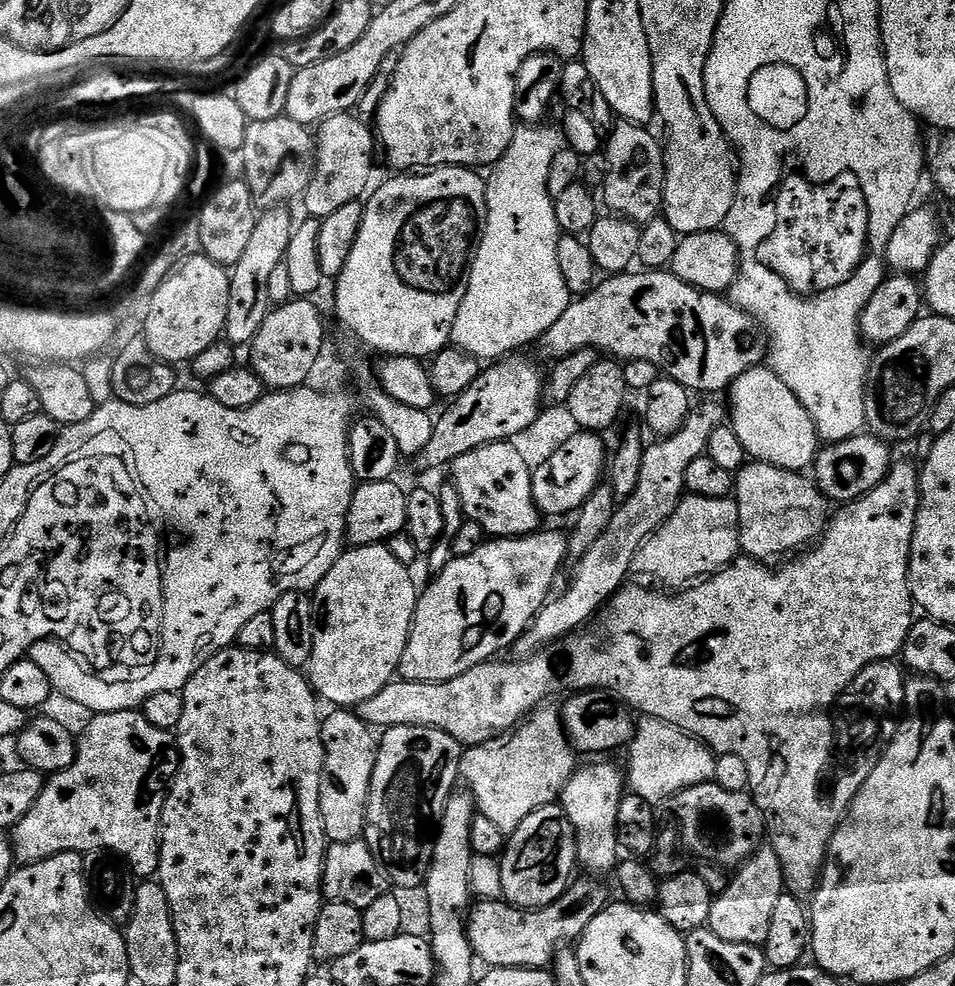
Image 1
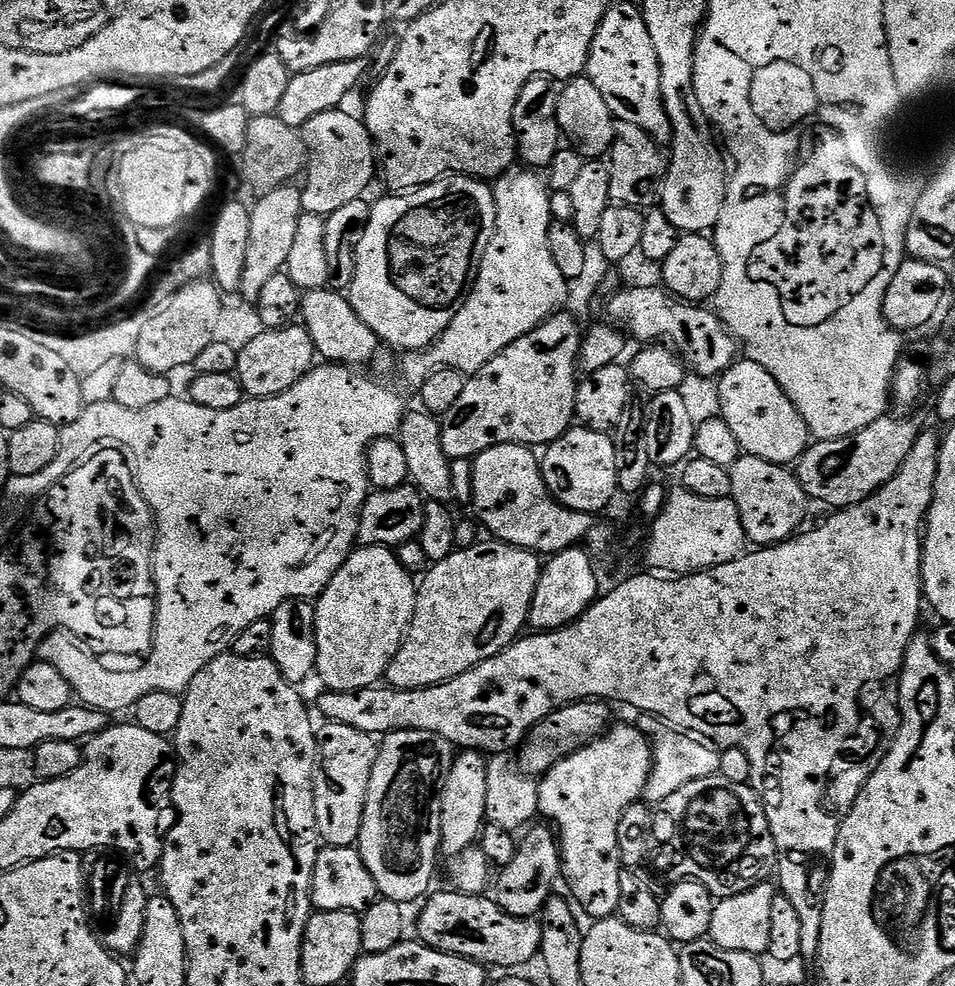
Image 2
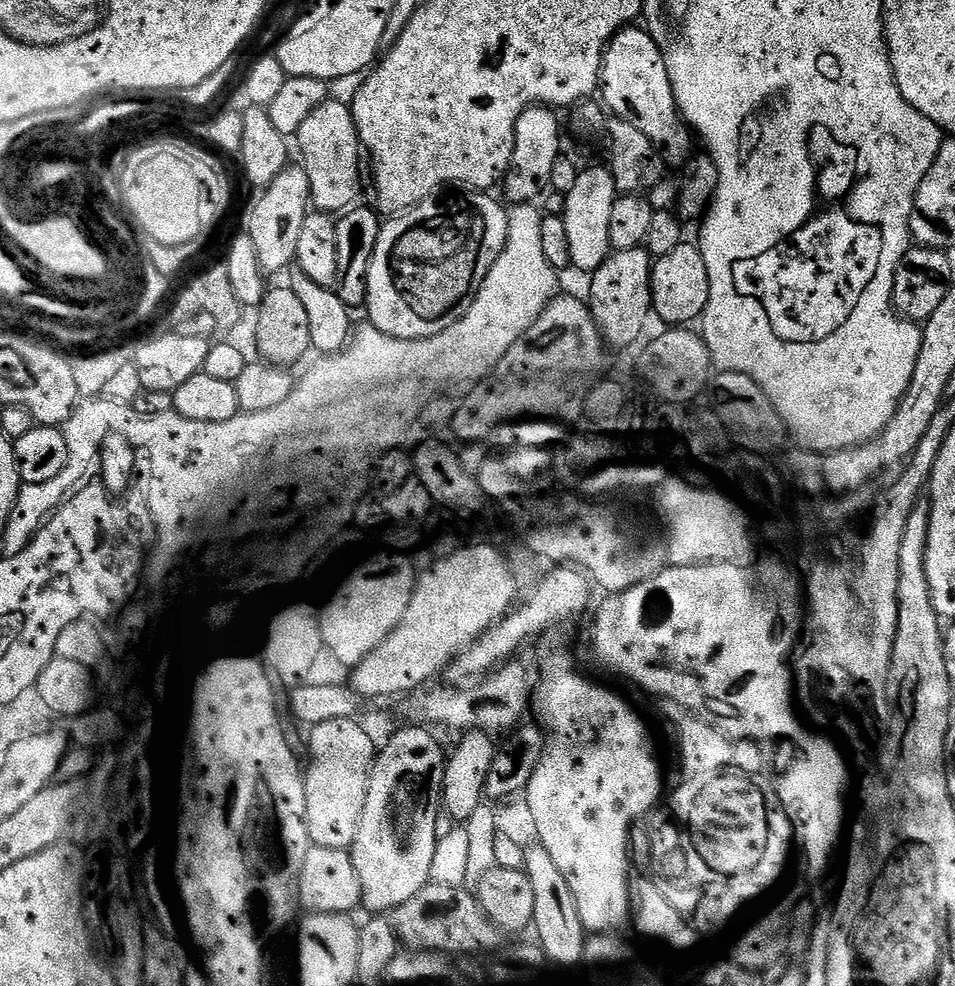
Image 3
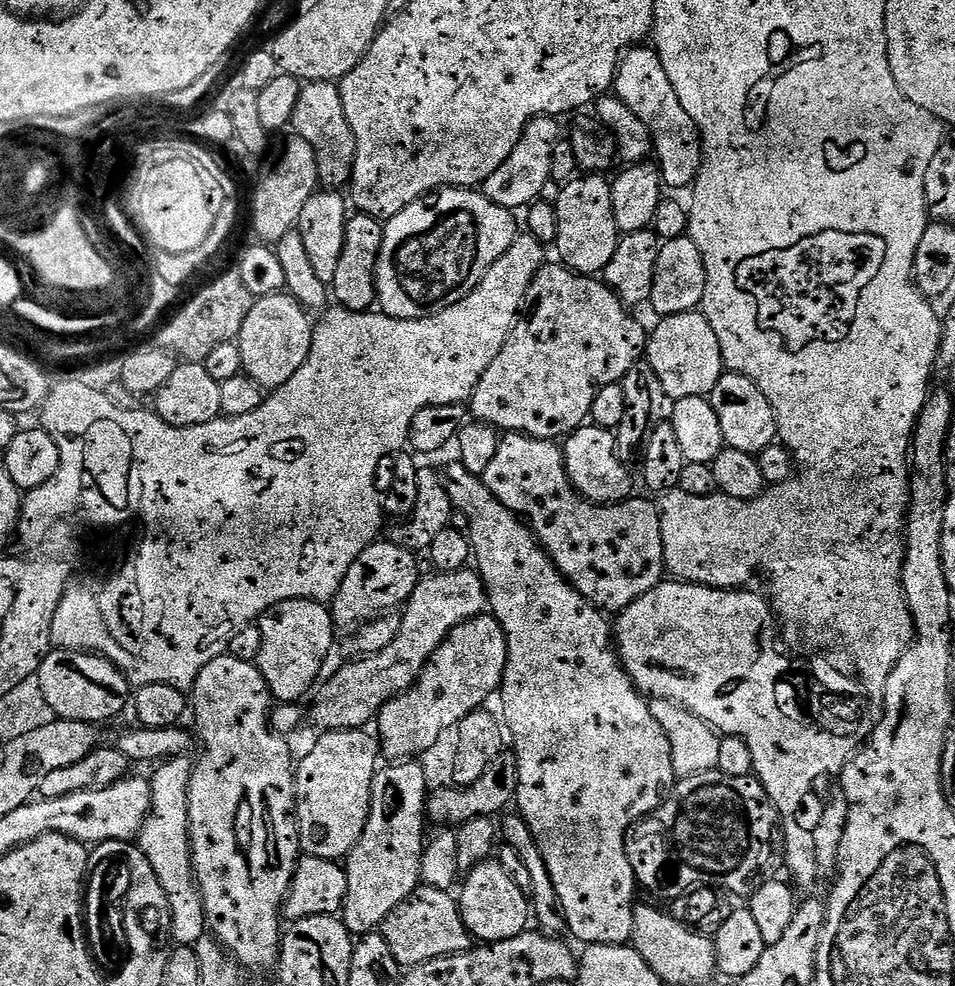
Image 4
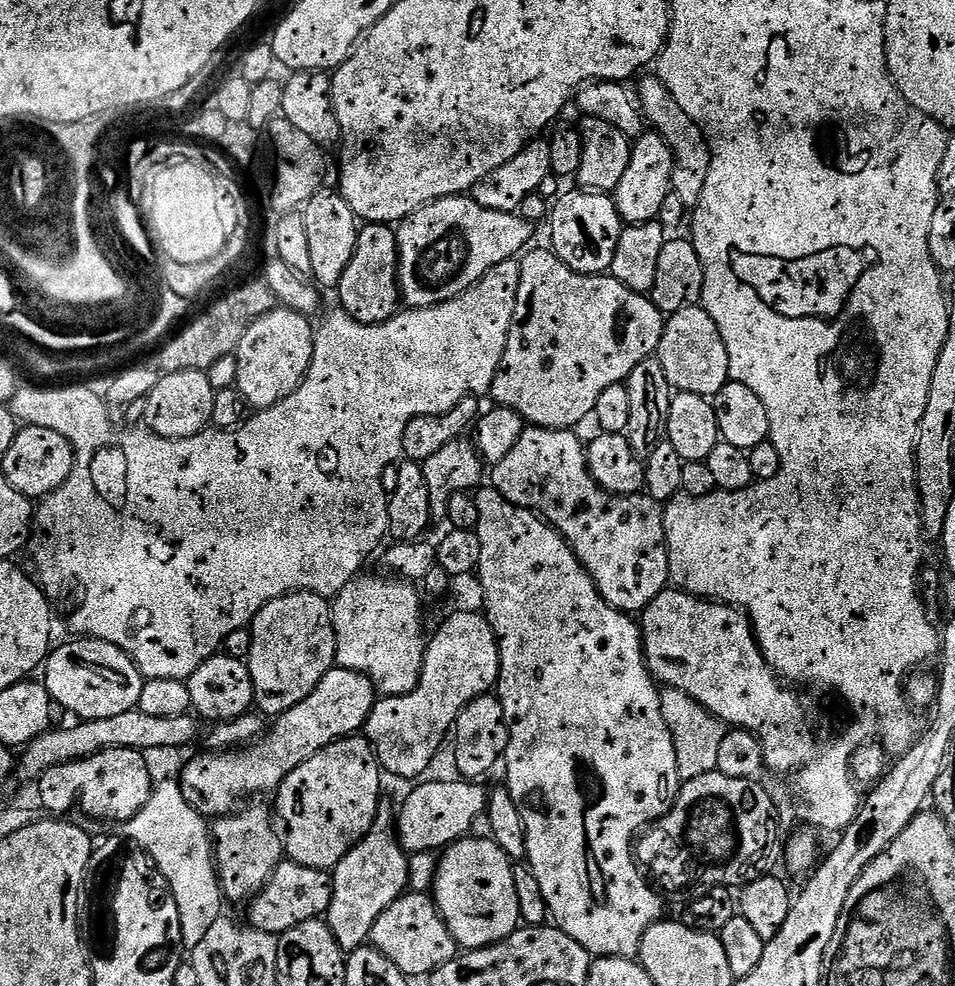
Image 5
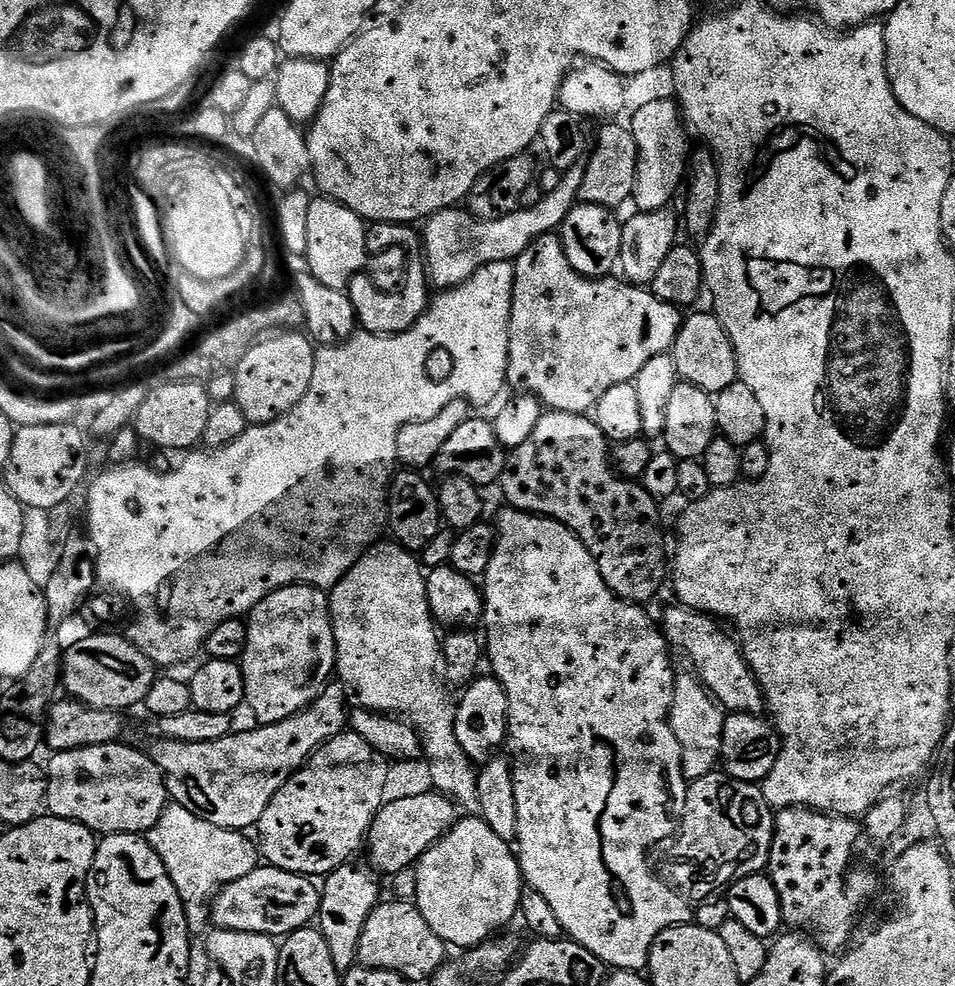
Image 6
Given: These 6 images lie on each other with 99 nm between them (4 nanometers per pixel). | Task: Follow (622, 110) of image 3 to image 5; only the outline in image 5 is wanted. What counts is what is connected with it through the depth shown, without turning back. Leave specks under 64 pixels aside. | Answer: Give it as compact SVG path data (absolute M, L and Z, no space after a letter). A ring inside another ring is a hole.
M645 75L644 81L640 84L640 96L638 92L638 104L642 109L642 115L649 125L659 136L670 146L676 158L674 174L672 175L672 190L682 198L685 204L695 206L703 196L704 187L710 174L712 151L708 145L708 139L704 136L704 131L674 102L674 94L666 90L666 86L660 80L659 75Z

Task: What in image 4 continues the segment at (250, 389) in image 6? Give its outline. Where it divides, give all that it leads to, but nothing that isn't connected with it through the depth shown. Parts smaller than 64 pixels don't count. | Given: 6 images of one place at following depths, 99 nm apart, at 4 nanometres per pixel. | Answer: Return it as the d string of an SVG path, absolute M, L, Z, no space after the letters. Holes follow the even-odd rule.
M287 291L275 292L252 301L250 314L242 322L238 343L242 350L243 375L265 390L281 388L306 362L312 345L314 320Z

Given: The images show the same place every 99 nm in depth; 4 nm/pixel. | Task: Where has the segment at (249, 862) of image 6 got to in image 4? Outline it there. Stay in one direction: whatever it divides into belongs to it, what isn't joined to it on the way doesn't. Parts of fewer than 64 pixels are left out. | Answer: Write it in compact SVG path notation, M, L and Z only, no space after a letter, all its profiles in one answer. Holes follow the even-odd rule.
M191 755L170 758L155 767L157 770L149 779L152 809L136 840L167 894L171 904L172 939L173 943L179 947L193 947L208 932L205 922L205 907L202 906L200 891L196 887L195 877L192 874L192 852L189 846L188 786L194 768L195 763Z

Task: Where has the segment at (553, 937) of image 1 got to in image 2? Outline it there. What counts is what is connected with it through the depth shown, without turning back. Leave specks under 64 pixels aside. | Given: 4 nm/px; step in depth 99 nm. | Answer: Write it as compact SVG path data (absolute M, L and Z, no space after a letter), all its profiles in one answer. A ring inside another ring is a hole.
M433 891L423 901L424 909L416 920L415 932L420 943L437 948L439 952L478 960L485 966L497 964L500 968L512 968L508 970L520 970L523 964L539 957L542 942L539 919L506 914L495 899L484 894L468 896L465 892L447 891Z

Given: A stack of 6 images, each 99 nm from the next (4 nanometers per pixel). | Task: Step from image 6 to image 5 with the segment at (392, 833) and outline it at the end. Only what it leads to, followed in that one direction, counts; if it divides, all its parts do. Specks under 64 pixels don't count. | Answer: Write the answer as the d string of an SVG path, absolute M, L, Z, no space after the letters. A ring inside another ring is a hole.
M464 778L456 780L428 780L417 783L412 789L412 793L403 797L400 812L398 808L398 839L404 851L411 854L413 852L436 852L455 844L457 840L463 840L469 835L468 832L476 824L476 819L485 815L488 806L489 789L483 788L483 783L469 782Z

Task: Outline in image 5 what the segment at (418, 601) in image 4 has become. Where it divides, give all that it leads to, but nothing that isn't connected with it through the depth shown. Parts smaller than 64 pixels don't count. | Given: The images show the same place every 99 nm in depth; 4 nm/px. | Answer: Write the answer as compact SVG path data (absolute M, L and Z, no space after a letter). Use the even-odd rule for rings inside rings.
M332 667L326 674L326 678L322 678L322 682L318 682L318 686L310 694L310 698L302 698L302 702L298 702L298 706L275 717L267 734L259 737L257 743L241 747L239 750L205 751L204 756L194 757L185 766L184 773L178 776L186 801L203 817L219 818L229 815L241 802L259 797L256 796L259 792L275 793L279 789L280 783L291 772L298 770L298 766L302 766L302 762L314 758L314 754L318 754L318 750L330 746L336 740L347 740L348 737L357 735L363 729L365 722L368 721L368 716L372 712L372 707L376 705L377 699L378 691L371 678L354 670Z

